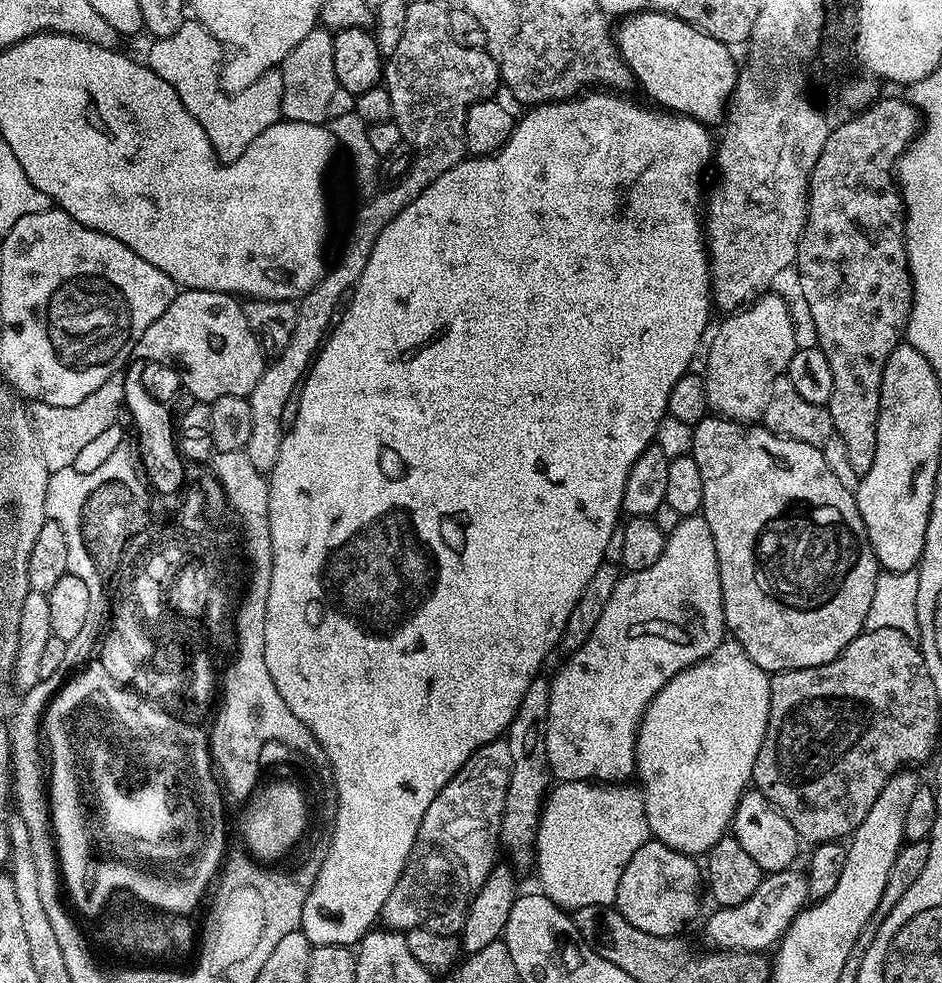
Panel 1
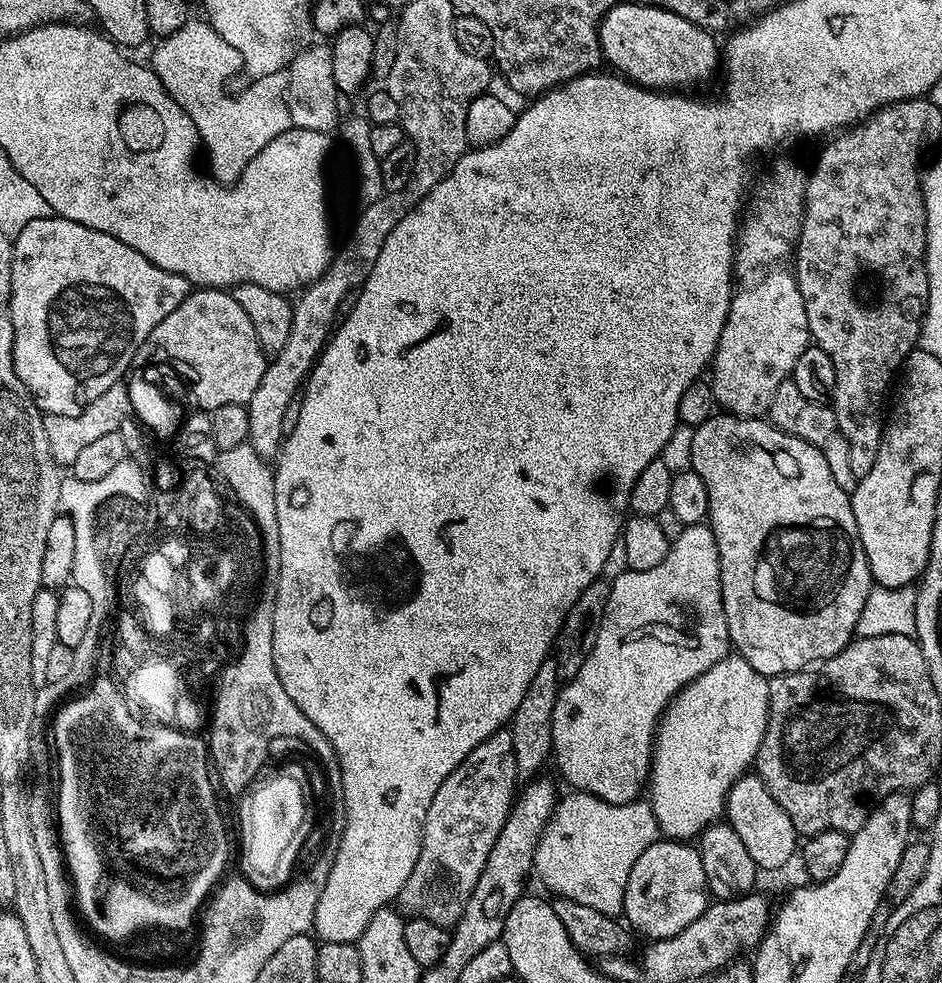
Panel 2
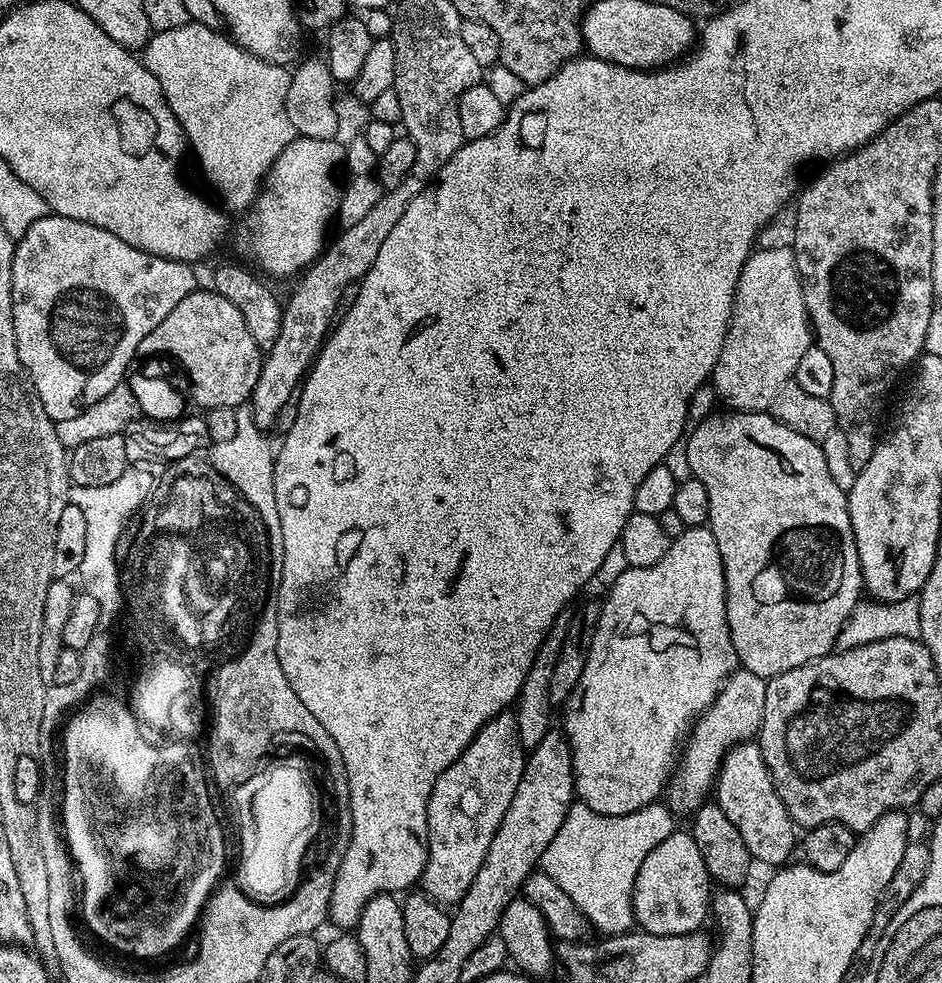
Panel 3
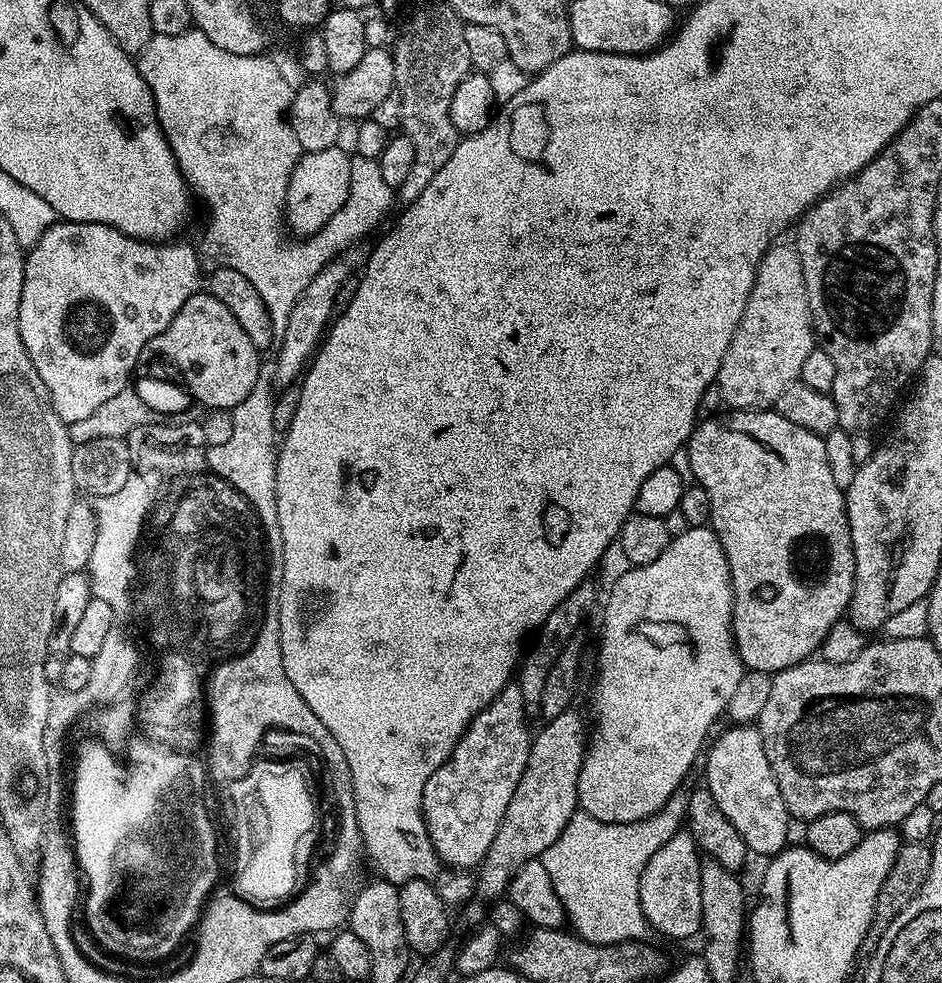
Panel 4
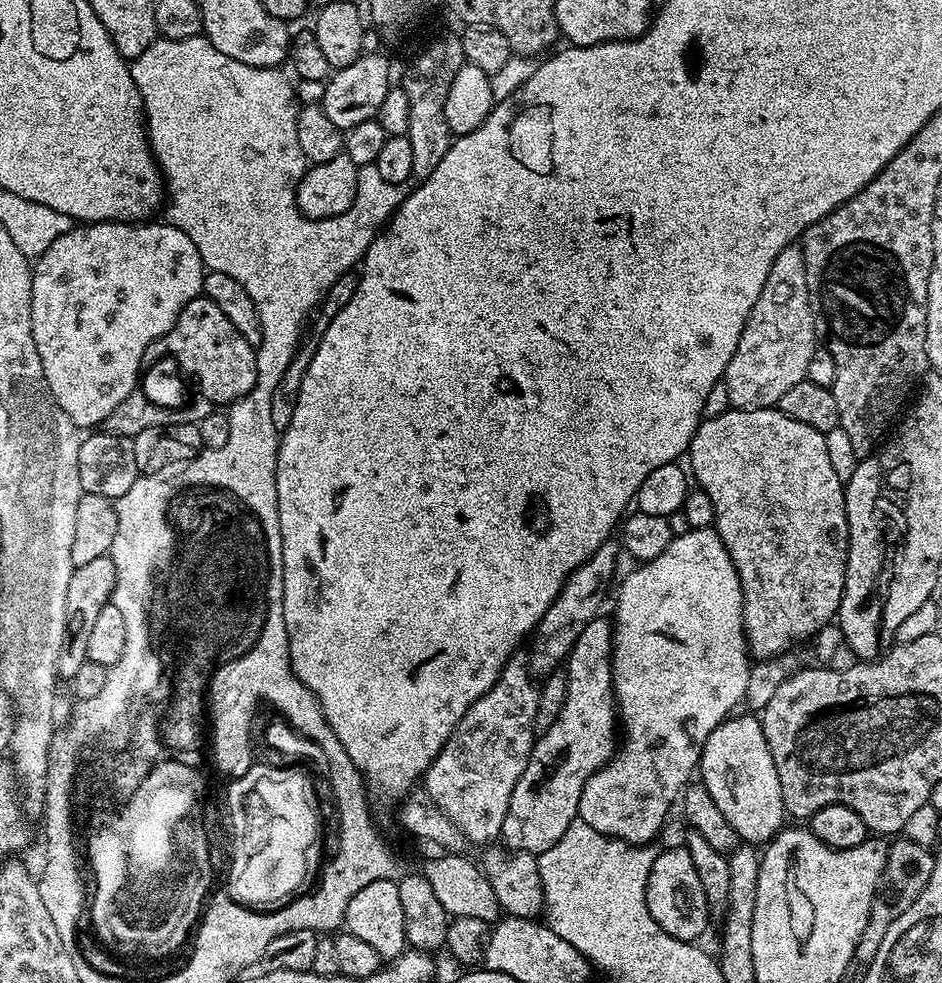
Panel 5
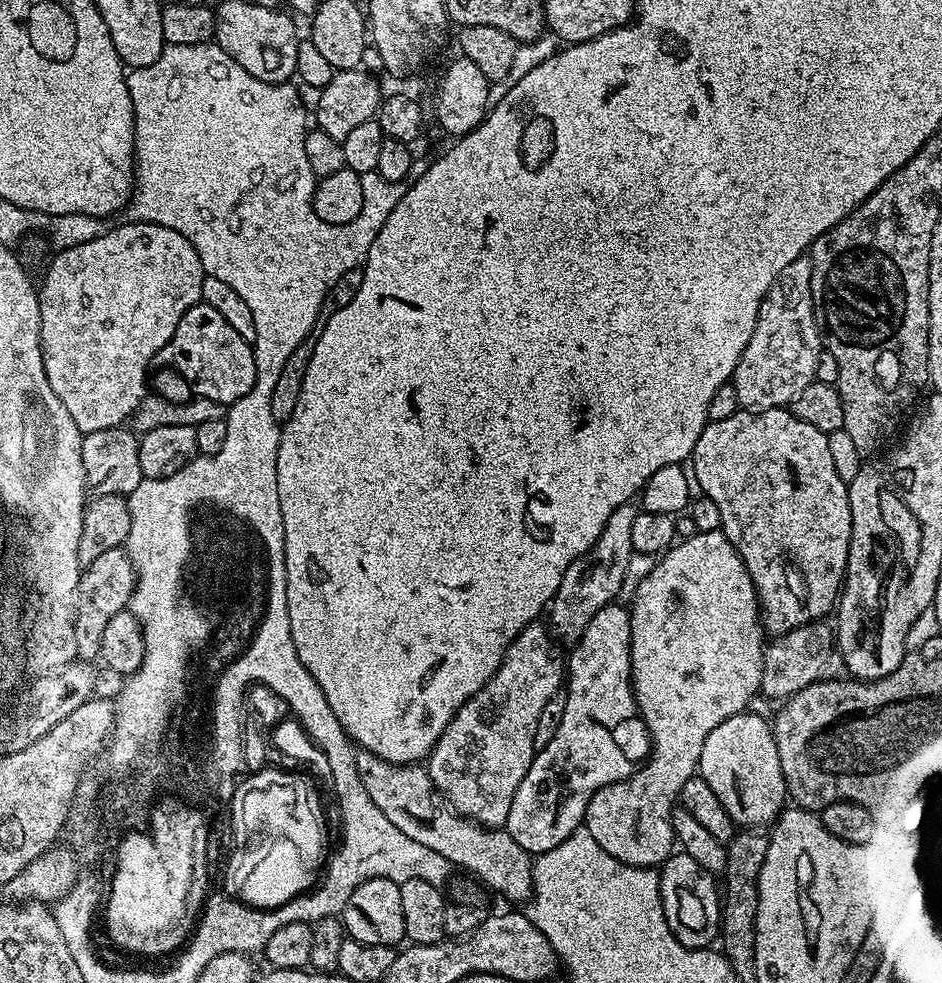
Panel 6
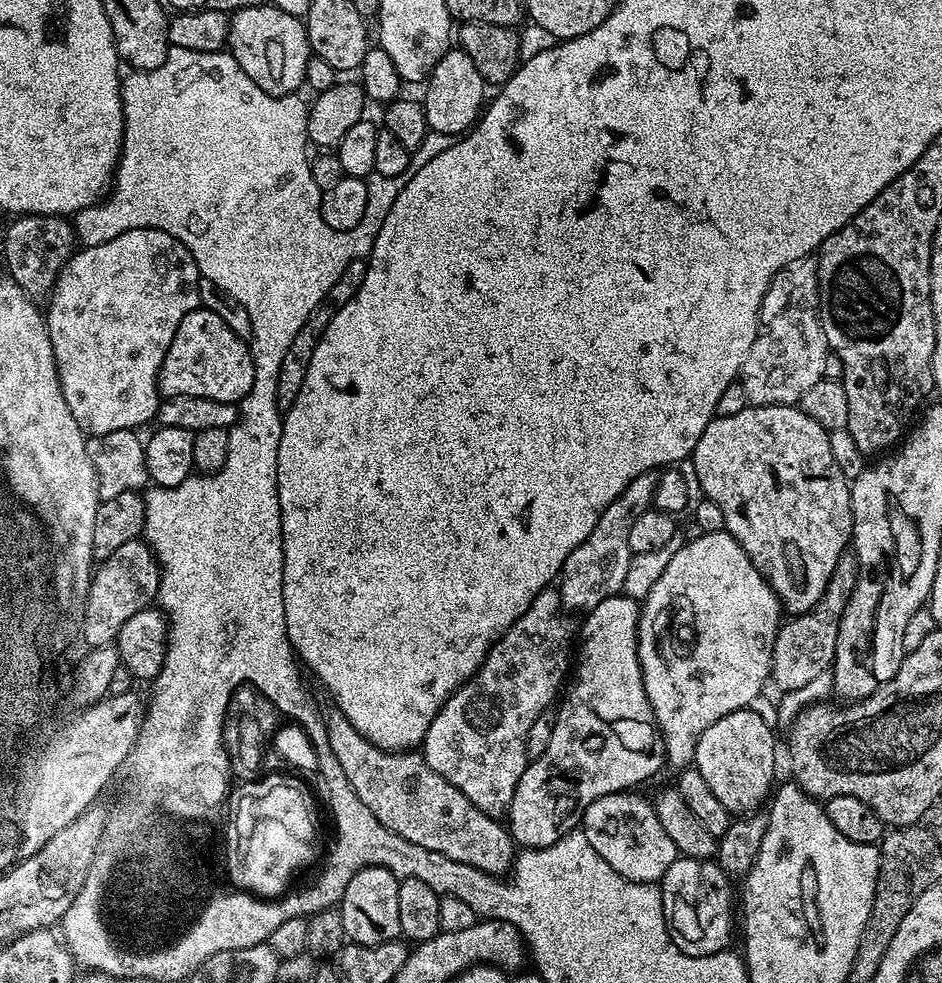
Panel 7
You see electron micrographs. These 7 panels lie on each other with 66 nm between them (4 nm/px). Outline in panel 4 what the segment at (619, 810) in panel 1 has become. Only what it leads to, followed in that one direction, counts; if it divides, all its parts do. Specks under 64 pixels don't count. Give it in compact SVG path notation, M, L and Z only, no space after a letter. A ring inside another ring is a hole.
M684 790L675 792L661 812L629 824L598 822L598 818L582 810L574 813L570 822L566 822L566 830L558 834L554 846L544 851L542 859L546 866L546 874L550 874L550 882L558 898L562 898L567 923L575 935L591 944L626 944L629 940L643 941L647 937L644 935L650 932L650 925L644 916L640 901L642 870L646 870L646 862L650 862L650 857L661 846L666 846L666 842L677 839L679 832L676 831L682 828L687 815L688 792Z

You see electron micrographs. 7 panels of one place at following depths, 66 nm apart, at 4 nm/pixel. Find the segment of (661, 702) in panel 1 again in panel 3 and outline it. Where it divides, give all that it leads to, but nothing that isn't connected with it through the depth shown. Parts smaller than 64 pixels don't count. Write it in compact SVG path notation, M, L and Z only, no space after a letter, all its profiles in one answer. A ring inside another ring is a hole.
M737 670L729 676L711 706L696 719L688 739L682 745L678 763L666 789L666 803L673 813L695 813L696 809L709 799L720 774L724 755L728 753L728 749L751 741L759 733L765 706L765 677L743 670Z

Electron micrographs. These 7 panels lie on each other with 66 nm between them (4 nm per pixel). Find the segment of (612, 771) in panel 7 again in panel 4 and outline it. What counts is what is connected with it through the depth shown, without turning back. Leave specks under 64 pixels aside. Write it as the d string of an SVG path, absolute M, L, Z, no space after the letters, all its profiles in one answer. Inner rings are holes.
M569 710L543 726L540 733L532 736L532 749L518 790L514 790L514 798L510 798L510 806L506 806L506 818L502 818L502 826L498 826L498 834L494 834L494 842L490 842L490 850L475 873L477 897L503 897L517 870L526 862L543 857L578 810L576 791L586 751L586 724L584 728L583 718L576 710Z

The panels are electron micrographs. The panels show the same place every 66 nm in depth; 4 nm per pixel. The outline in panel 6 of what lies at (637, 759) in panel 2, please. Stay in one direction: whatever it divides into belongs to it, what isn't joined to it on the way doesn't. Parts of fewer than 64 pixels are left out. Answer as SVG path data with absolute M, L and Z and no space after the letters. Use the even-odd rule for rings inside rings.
M723 531L696 532L694 538L686 538L673 543L672 547L657 559L654 570L650 570L650 574L646 578L642 578L636 595L631 597L630 611L632 614L630 618L632 693L636 695L636 709L639 710L640 717L644 720L644 727L650 741L650 751L648 759L643 761L632 775L618 781L617 784L602 786L594 794L594 798L590 798L590 802L586 806L583 827L587 828L589 834L594 837L594 842L598 842L598 846L602 846L602 850L606 850L608 854L618 858L623 864L629 864L635 868L656 868L663 865L664 861L673 855L672 809L679 801L682 786L686 786L686 782L691 776L697 775L702 758L702 746L706 742L710 730L714 730L714 726L726 722L726 718L745 711L751 705L748 703L760 692L766 633L760 619L760 602L756 599L754 582L738 554L738 550L734 550L734 546L725 538Z

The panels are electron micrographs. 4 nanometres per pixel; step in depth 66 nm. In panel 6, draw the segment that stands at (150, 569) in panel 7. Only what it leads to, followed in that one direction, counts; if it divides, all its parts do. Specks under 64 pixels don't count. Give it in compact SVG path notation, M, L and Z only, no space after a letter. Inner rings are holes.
M123 547L106 550L106 554L94 558L81 571L80 584L76 588L76 614L74 634L76 635L76 655L80 658L99 657L102 630L114 614L125 611L136 588L137 572L131 558Z

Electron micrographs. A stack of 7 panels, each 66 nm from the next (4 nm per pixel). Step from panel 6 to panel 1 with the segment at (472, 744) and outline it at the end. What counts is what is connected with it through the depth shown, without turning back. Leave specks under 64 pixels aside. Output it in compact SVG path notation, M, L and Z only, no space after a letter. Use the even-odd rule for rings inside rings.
M501 738L499 740L491 740L489 744L478 749L474 755L462 765L458 770L458 774L454 774L454 778L450 778L450 782L446 782L446 786L442 786L442 790L434 798L434 802L430 802L430 810L426 810L426 814L422 818L422 826L418 826L418 834L416 835L414 846L410 850L410 858L406 862L406 866L402 870L398 882L394 882L394 890L390 890L390 898L386 898L384 909L380 912L380 920L385 929L407 934L411 928L428 927L432 932L441 932L447 936L459 933L461 929L463 929L473 898L478 894L478 890L482 890L486 878L492 873L492 869L498 860L498 857L496 857L496 848L498 852L500 823L504 817L506 790L510 786L511 773L512 759L510 758L510 746L508 745L507 739Z

